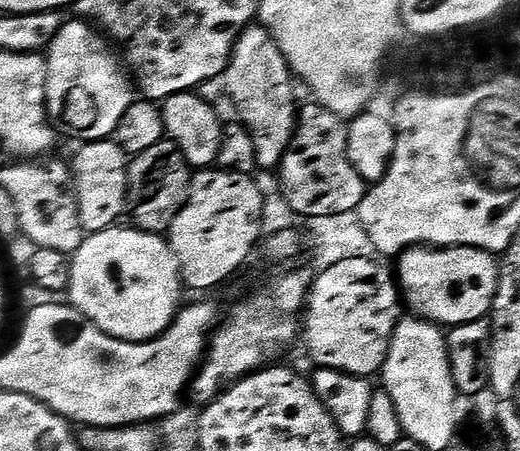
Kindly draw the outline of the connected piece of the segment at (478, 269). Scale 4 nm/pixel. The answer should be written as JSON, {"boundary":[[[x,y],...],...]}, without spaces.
{"boundary":[[[445,246],[443,248],[409,248],[399,255],[400,274],[398,286],[403,301],[413,315],[435,322],[441,328],[461,326],[485,317],[491,311],[492,301],[498,288],[500,267],[497,259],[486,250],[473,246]]]}

